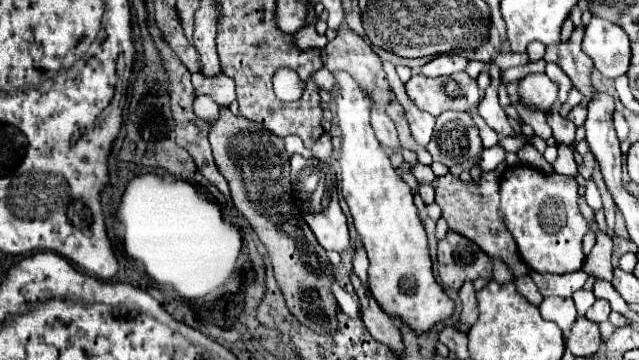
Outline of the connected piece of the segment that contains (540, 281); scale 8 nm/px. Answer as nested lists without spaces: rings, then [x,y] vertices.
[[[582,269],[576,273],[570,273],[570,275],[540,275],[536,271],[530,271],[530,277],[534,279],[536,287],[540,289],[540,293],[544,297],[550,297],[550,295],[572,297],[572,293],[576,289],[582,289],[582,285],[588,279],[588,275]]]

